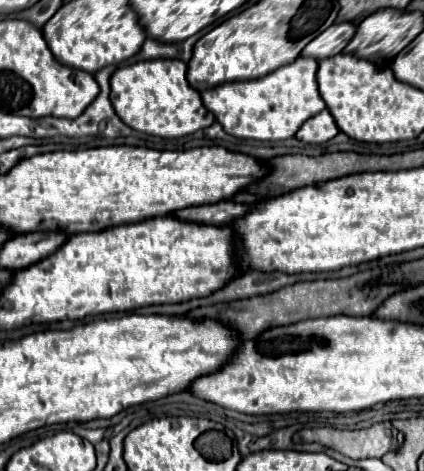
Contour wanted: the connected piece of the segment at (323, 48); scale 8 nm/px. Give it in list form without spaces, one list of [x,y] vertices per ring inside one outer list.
[[[342,22],[342,24],[332,24],[328,30],[324,30],[320,36],[316,36],[304,50],[304,58],[314,58],[314,60],[324,60],[330,56],[336,56],[346,48],[350,38],[354,36],[354,24]]]

